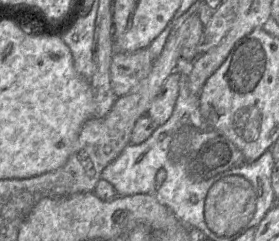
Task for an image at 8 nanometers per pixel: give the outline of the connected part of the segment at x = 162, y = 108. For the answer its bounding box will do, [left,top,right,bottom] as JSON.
[147,71,181,127]

